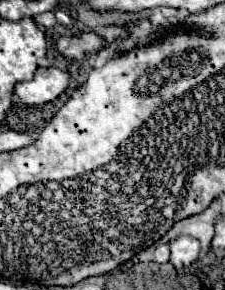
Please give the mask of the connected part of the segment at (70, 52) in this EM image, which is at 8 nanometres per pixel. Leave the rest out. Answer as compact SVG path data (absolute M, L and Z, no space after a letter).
M81 33L79 37L63 37L57 41L59 53L67 59L85 59L103 47L103 39L95 33Z

